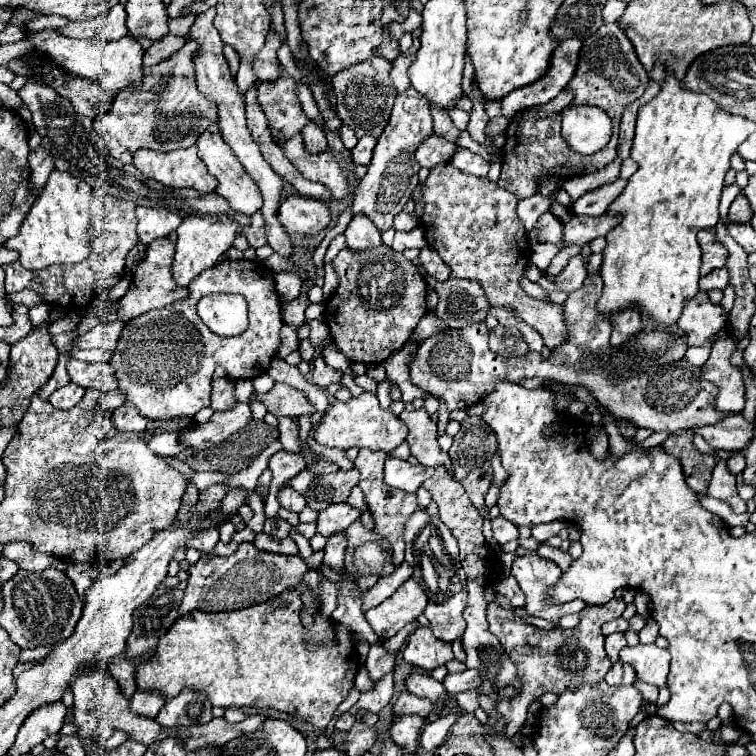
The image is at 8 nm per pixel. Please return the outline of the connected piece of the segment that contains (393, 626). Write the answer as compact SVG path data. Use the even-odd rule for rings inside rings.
M410 578L390 598L368 610L366 620L380 640L388 640L408 622L416 620L424 612L424 606L428 606L428 596L422 586Z

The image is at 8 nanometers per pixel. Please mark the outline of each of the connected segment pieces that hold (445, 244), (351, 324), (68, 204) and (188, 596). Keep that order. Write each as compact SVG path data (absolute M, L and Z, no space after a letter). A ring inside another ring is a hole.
M448 164L434 166L434 174L430 170L424 188L424 236L428 246L452 268L454 278L480 282L492 306L510 306L520 320L542 334L544 346L554 350L568 340L564 306L530 298L520 288L518 280L530 262L530 242L526 240L524 224L516 216L516 204L518 198L512 192L502 190L488 178L460 174Z
M386 244L362 252L344 248L332 266L338 274L338 288L324 310L332 340L350 362L382 364L409 340L420 318L426 314L426 282L422 274L402 252Z
M54 170L42 188L38 200L32 204L30 214L24 218L20 234L10 238L4 246L8 250L20 252L20 264L28 270L42 270L52 264L78 264L90 252L92 236L92 214L88 214L88 204L92 200L92 188L78 178L70 178L60 170Z
M250 542L240 544L238 550L228 558L204 556L188 570L190 578L184 590L178 616L184 616L190 610L226 612L226 610L240 610L258 602L266 602L268 598L284 592L288 586L298 586L306 570L308 566L300 556L264 554L256 550Z

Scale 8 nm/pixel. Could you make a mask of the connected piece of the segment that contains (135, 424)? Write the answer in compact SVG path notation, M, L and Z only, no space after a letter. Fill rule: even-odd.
M128 400L120 408L114 410L112 420L114 420L114 426L122 432L144 432L146 424L148 424L148 420Z

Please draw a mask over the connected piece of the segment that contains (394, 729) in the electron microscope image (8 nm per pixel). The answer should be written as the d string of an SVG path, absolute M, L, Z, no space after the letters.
M394 716L390 724L390 736L400 748L408 750L410 754L416 754L420 748L418 740L420 740L424 724L426 720L420 716Z

